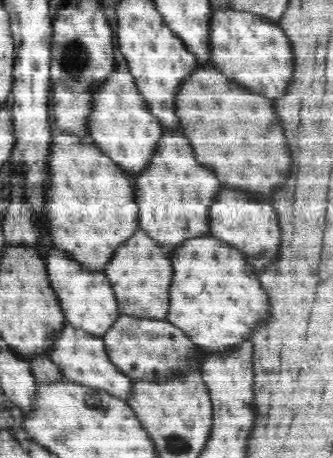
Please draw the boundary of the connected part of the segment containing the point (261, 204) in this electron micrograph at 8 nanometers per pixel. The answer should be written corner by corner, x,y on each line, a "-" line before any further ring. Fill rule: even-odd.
222,187
218,201
210,207
210,236
238,248
255,270
263,270
279,250
281,230
277,226
277,210
267,200
257,200
253,195

